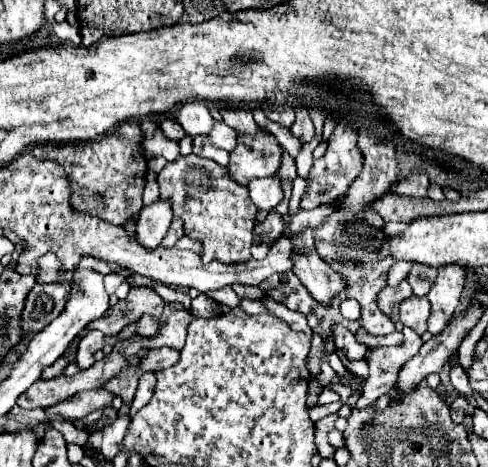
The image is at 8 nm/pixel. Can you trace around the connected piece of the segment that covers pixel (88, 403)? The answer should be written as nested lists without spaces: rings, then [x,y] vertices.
[[[103,388],[97,390],[87,390],[87,392],[79,392],[75,396],[71,396],[69,400],[63,400],[59,404],[53,404],[49,408],[45,408],[47,414],[59,414],[65,420],[81,420],[87,414],[91,414],[97,408],[103,406],[111,406],[115,396],[109,396],[109,392],[105,392]]]

